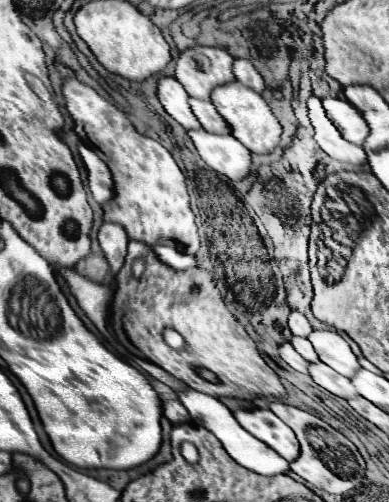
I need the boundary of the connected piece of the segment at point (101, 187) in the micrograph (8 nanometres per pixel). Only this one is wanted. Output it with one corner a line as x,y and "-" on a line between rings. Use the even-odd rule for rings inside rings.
85,144
79,146
79,152
89,174
89,188
93,192
93,198
99,204
107,204
115,196
115,186
113,186
113,176
109,166
105,164
105,160
99,158
99,154
93,148

